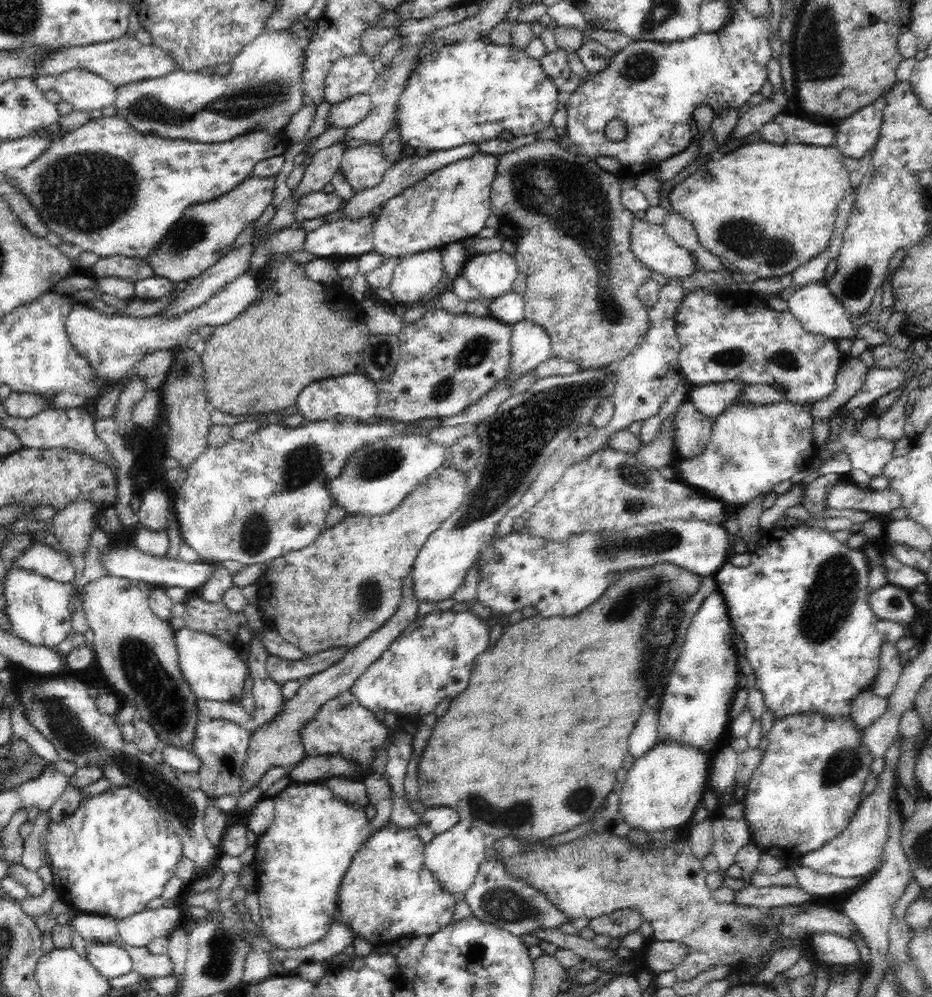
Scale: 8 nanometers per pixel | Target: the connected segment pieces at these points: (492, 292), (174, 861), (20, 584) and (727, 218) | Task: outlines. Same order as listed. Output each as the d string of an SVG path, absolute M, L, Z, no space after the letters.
M503 251L474 254L460 270L482 299L495 299L512 291L512 284L519 273L516 259Z
M129 786L110 787L95 796L80 798L78 808L63 822L51 821L41 837L44 864L49 855L54 874L53 885L58 897L79 912L126 918L144 910L150 900L160 897L167 882L175 876L180 858L184 856L181 839L170 824L150 803Z
M20 567L7 569L3 580L3 595L6 600L4 613L9 620L11 632L34 646L56 647L74 633L70 592L68 583L29 573Z
M760 140L758 142L740 145L735 151L724 153L708 160L708 162L697 168L696 172L686 177L679 184L676 184L666 194L666 198L668 198L672 208L676 212L679 212L686 220L689 220L693 224L701 246L708 249L712 254L715 254L730 272L740 272L744 275L754 274L759 279L784 276L785 274L794 272L796 268L802 266L802 264L806 264L806 262L812 260L812 258L818 256L821 252L824 252L829 245L830 236L832 236L834 224L836 224L838 204L846 196L850 188L849 172L844 166L844 158L845 156L842 154L842 151L833 145L812 146L800 143L794 144L793 142L786 142L779 145Z

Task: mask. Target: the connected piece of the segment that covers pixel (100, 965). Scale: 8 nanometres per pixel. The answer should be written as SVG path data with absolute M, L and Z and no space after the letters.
M88 943L87 960L106 979L132 972L132 957L119 944Z

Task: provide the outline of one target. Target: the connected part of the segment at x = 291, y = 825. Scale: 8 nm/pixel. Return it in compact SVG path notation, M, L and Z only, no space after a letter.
M292 782L272 799L275 809L273 824L258 836L257 854L253 863L261 914L261 932L258 934L278 949L295 950L319 942L326 936L338 910L337 892L342 878L348 872L360 846L369 840L372 831L364 808L346 804L321 782Z

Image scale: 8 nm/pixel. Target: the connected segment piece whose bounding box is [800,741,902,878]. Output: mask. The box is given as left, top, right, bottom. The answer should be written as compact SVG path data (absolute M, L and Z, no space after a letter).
M893 741L882 756L885 764L882 772L877 775L877 784L874 791L863 798L862 804L860 804L858 812L856 812L850 825L836 838L830 840L830 843L814 850L814 852L804 854L800 860L801 866L839 878L864 877L874 873L881 866L882 854L889 838L890 800L892 800L892 794L898 784L897 766L900 752L902 752L900 743Z

